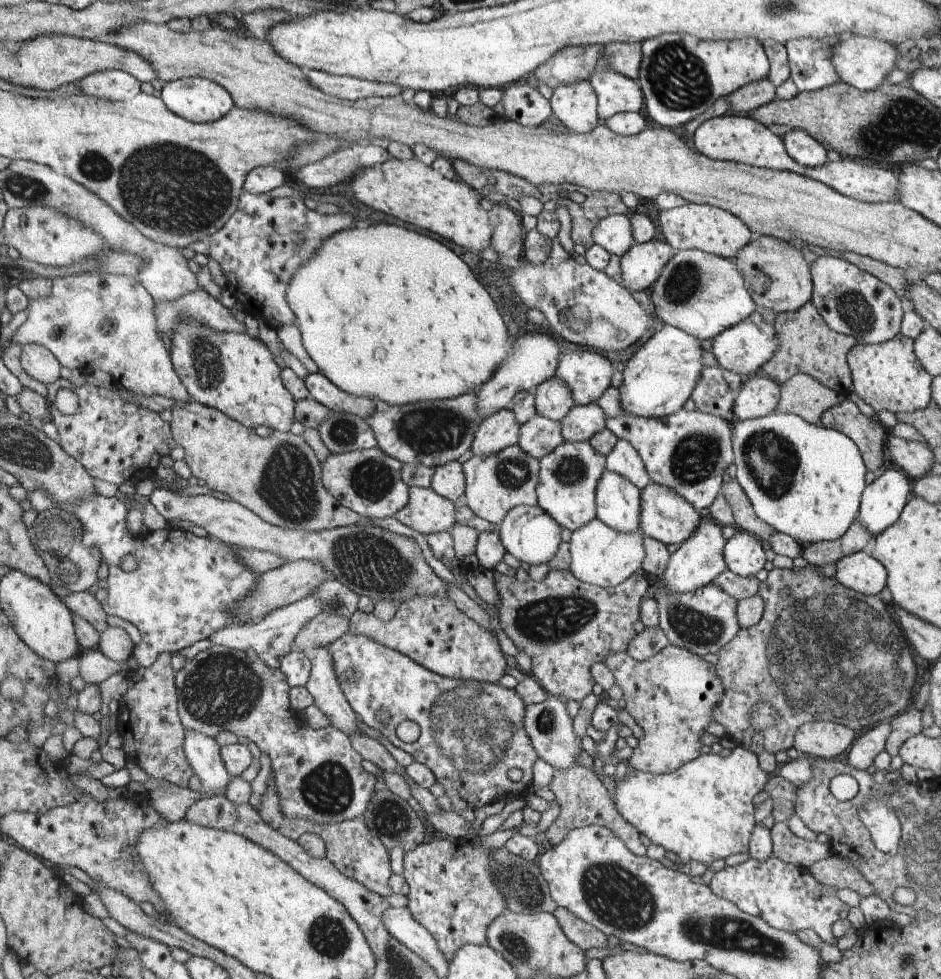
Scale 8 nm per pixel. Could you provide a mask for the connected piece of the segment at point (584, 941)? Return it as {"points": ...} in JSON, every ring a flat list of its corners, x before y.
{"points":[[556,907,553,915,558,919,564,934,583,951,589,948,606,948,608,937,595,926,579,919,566,907]]}

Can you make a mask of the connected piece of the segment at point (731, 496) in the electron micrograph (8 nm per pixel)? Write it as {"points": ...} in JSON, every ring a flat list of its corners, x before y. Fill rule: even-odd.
{"points":[[737,479,721,486,721,492,732,507,735,527,738,530,752,532,754,536,769,540,776,532,767,522,764,522,755,514,750,499,738,484]]}

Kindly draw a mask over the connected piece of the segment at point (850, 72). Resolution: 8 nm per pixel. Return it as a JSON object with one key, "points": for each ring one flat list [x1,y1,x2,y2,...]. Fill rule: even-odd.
{"points":[[842,37,832,48,831,62,837,70,839,80,861,91,873,91,882,83,891,69,895,68,897,50,895,45,872,37]]}

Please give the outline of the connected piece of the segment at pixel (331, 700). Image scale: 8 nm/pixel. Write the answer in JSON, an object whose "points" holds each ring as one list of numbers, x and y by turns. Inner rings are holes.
{"points":[[326,647,316,650,316,658,311,661,311,673,306,690,313,698,313,704,330,720,330,726,337,728,346,736,362,735,356,721,356,713,340,688,334,667,332,655]]}

